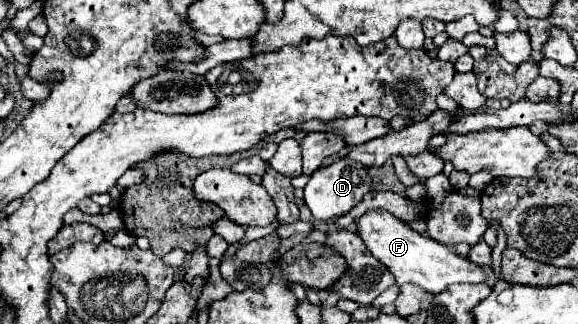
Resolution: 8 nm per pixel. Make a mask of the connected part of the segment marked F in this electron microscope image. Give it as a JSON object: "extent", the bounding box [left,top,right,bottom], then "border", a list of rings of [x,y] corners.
{"extent":[355,209,485,293],"border":[[[383,209],[367,211],[355,221],[355,225],[357,225],[357,235],[363,239],[369,253],[395,275],[397,285],[415,283],[429,293],[441,293],[445,287],[453,283],[485,281],[485,273],[479,265],[471,263],[461,255],[455,255],[453,249],[447,249],[447,245],[413,231],[407,223],[403,223],[389,211],[383,211]]]}

